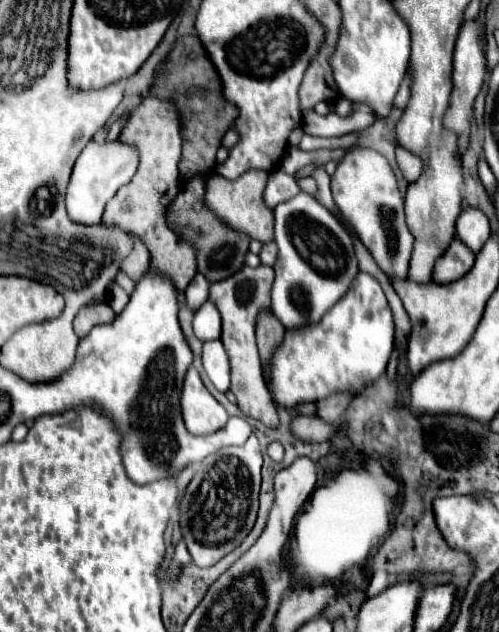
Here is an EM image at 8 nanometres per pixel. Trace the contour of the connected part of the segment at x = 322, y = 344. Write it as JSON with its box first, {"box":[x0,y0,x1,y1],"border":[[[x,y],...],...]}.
{"box":[265,270,393,410],"border":[[[359,270],[347,294],[319,322],[309,322],[305,326],[285,330],[283,340],[275,346],[271,354],[269,372],[265,374],[265,386],[271,398],[277,404],[283,404],[287,410],[291,410],[289,406],[295,406],[299,402],[315,402],[319,398],[329,398],[333,394],[349,394],[355,398],[379,376],[385,374],[387,362],[393,352],[393,334],[393,312],[389,308],[381,284],[371,274]]]}

